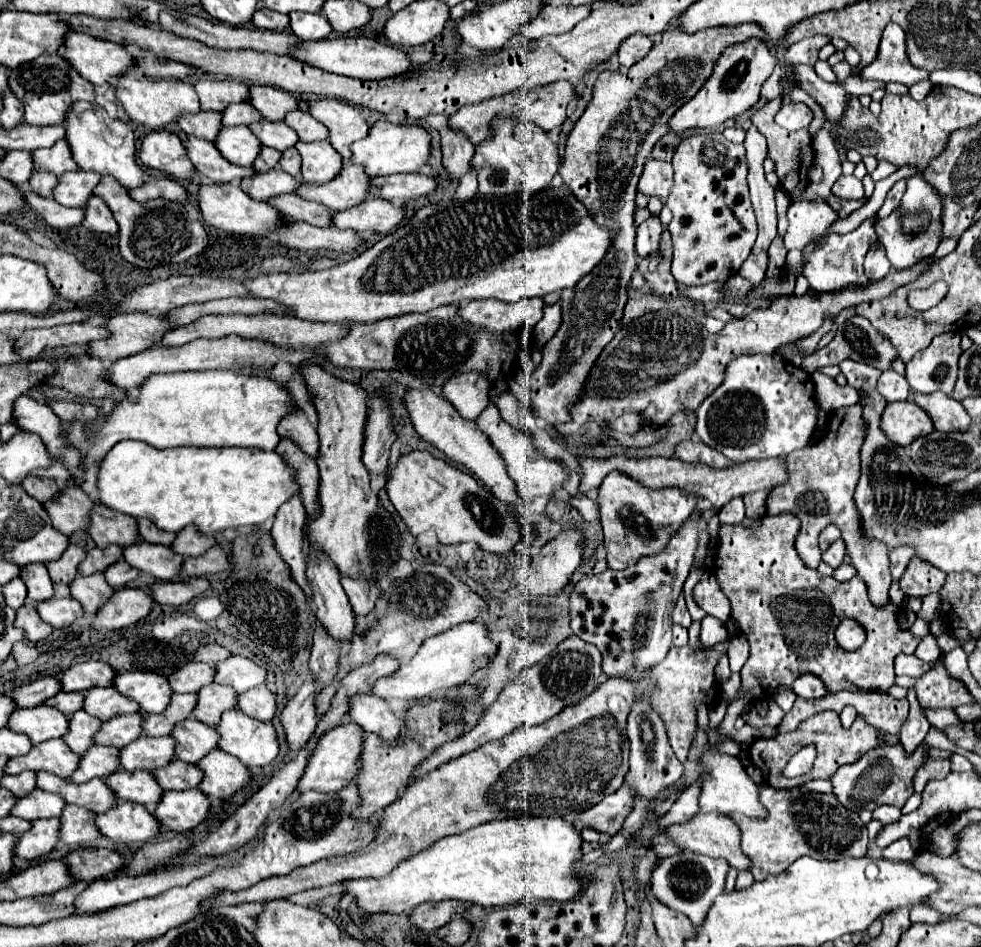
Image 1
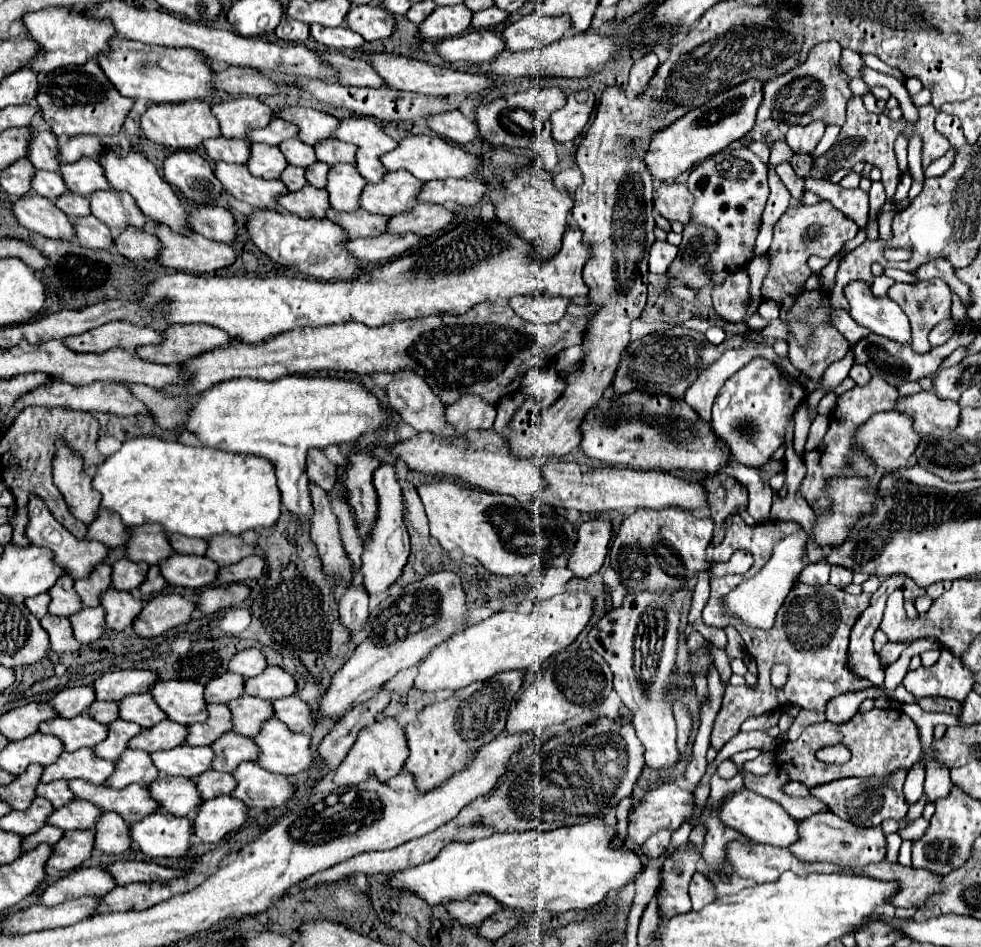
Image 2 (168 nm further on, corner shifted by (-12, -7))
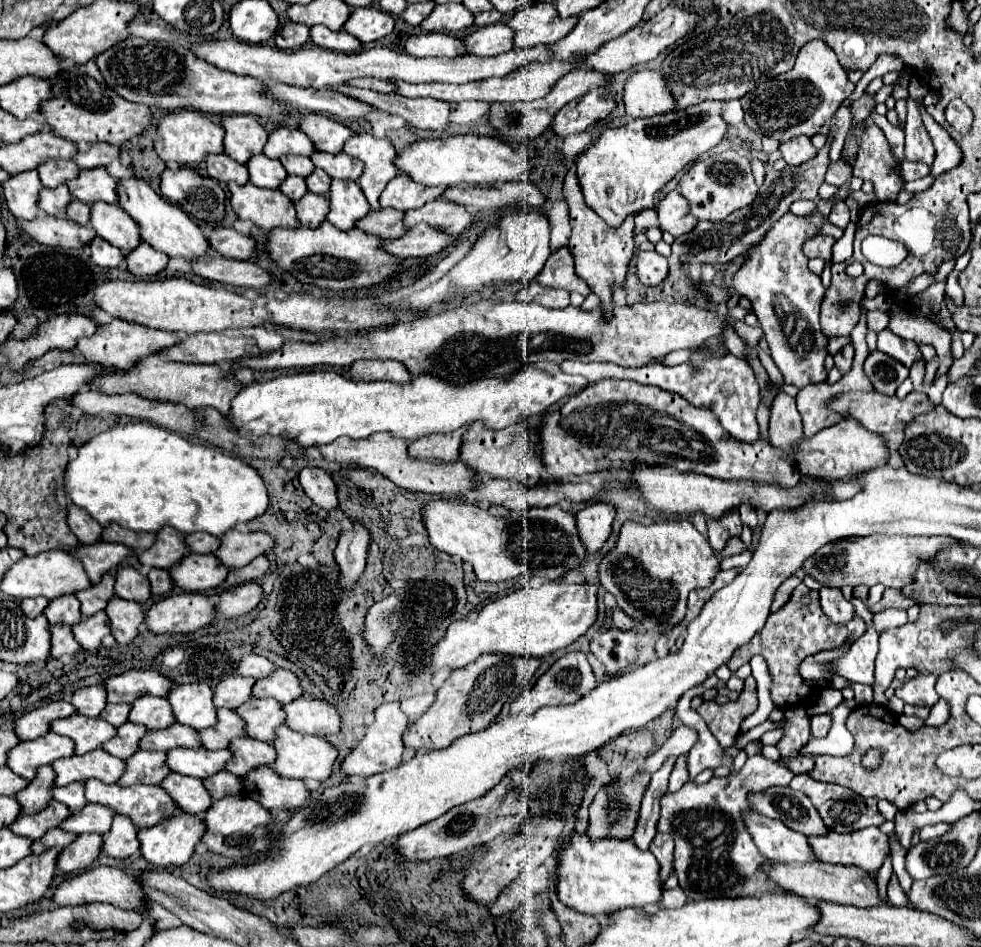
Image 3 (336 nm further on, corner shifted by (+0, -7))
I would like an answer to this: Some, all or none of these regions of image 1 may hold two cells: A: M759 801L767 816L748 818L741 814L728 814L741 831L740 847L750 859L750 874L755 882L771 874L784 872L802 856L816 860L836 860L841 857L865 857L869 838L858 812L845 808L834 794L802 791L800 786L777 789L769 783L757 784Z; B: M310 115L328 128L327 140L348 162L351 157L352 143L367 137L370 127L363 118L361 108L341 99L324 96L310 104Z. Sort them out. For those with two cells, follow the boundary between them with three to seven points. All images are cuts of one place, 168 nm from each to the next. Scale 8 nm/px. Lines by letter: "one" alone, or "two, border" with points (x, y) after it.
A: one
B: one

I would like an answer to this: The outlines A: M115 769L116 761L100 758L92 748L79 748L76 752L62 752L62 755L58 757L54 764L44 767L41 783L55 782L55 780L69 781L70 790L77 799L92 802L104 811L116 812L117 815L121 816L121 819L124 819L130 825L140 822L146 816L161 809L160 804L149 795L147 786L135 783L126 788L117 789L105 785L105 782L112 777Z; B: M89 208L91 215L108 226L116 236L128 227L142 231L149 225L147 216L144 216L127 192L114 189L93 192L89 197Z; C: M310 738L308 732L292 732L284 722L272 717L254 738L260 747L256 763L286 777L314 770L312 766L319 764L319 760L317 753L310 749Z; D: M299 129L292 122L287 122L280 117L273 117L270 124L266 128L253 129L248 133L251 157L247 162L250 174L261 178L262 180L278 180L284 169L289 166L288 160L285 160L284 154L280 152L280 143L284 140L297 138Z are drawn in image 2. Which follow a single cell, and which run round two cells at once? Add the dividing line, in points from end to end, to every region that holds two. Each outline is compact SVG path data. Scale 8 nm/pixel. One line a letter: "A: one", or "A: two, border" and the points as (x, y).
A: two, border (69, 781), (74, 778), (83, 778), (91, 783), (104, 785)
B: one
C: one
D: two, border (250, 144), (252, 142), (261, 142), (278, 147)

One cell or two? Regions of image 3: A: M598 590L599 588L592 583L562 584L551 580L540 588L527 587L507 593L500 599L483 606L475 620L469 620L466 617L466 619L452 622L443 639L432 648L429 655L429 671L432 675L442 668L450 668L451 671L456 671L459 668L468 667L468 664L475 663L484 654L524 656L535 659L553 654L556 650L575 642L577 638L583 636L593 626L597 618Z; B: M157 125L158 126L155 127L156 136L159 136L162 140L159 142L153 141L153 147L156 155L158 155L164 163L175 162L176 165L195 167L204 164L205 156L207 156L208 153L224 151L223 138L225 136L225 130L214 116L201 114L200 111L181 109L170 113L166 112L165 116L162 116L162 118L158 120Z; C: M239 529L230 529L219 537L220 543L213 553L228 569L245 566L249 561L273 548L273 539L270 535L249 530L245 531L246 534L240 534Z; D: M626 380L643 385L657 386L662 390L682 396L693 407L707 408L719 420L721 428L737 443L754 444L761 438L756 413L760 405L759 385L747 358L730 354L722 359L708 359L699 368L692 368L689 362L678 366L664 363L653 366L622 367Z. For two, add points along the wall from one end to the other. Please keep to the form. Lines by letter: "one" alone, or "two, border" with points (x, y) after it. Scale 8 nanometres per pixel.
A: one
B: one
C: one
D: one

